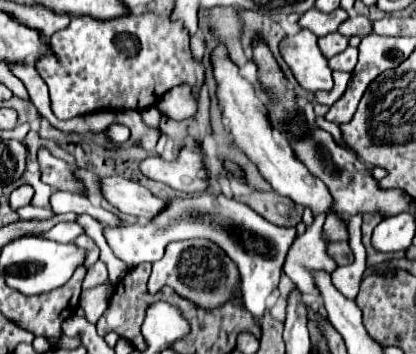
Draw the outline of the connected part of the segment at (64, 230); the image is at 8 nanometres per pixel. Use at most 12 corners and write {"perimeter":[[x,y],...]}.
{"perimeter":[[60,221],[46,239],[72,243],[82,233],[78,223]]}

